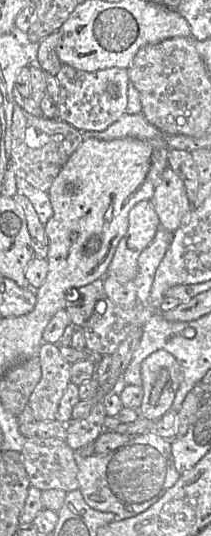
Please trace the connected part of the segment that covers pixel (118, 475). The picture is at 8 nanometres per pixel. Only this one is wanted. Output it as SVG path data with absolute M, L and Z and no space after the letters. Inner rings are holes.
M148 432L135 436L108 454L83 458L74 453L78 467L78 489L86 504L98 511L111 512L120 519L131 518L147 510L180 477L171 452L172 440Z

